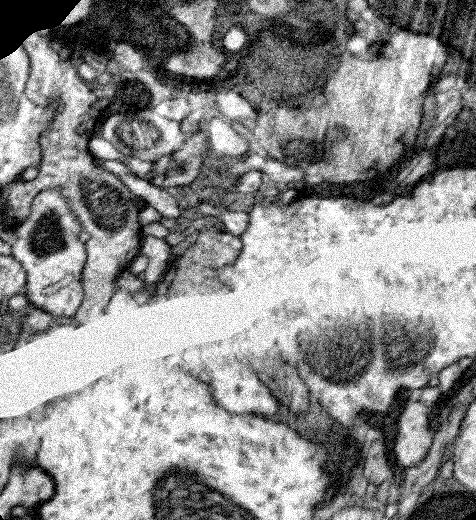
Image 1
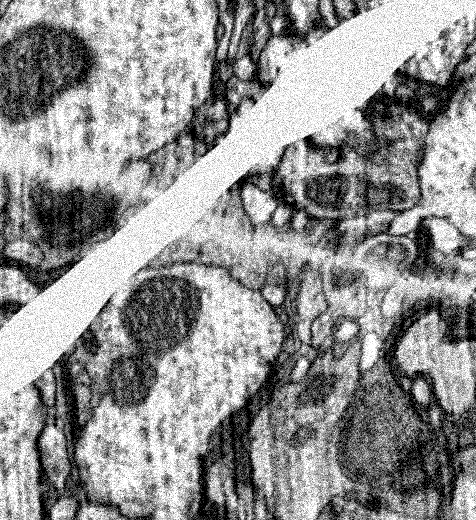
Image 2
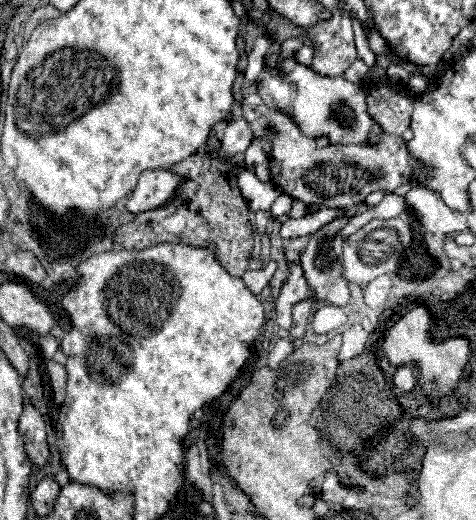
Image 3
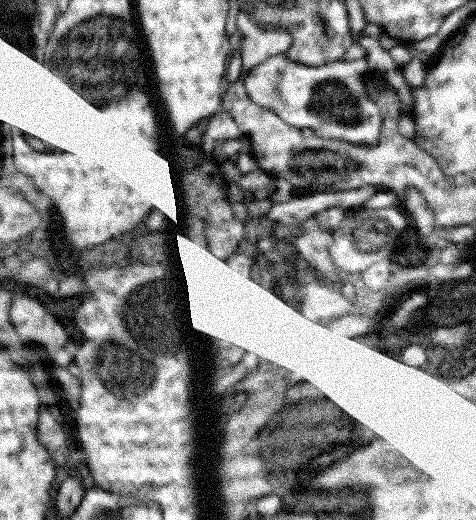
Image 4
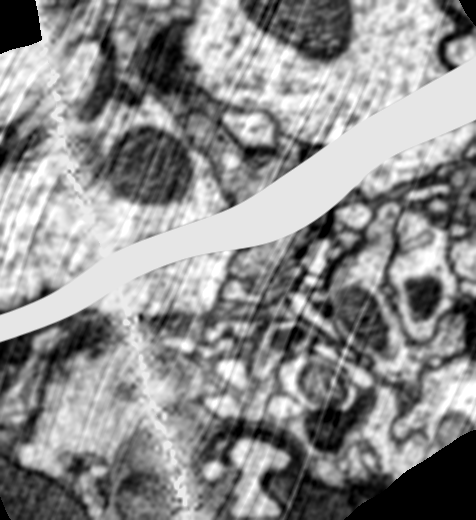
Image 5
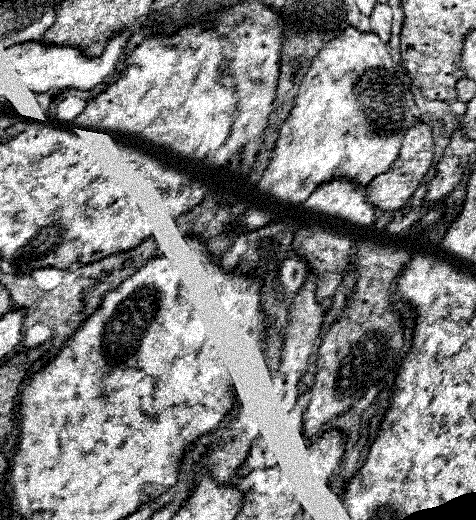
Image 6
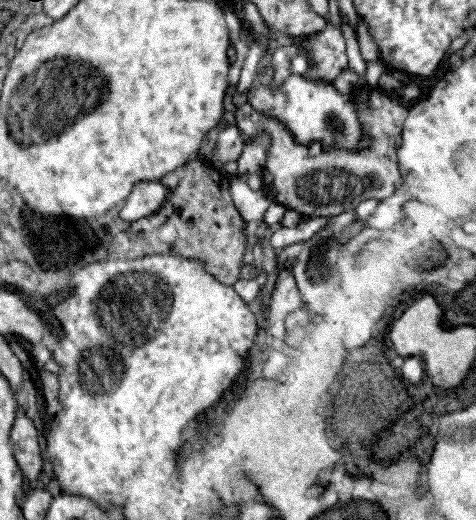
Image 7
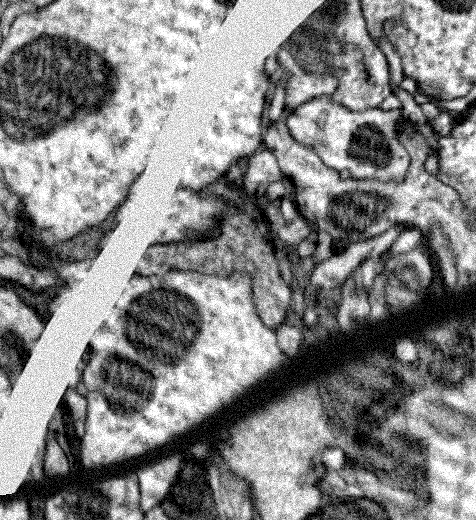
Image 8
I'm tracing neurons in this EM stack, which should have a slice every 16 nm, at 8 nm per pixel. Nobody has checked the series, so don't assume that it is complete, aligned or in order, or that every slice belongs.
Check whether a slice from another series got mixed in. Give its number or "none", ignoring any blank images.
6

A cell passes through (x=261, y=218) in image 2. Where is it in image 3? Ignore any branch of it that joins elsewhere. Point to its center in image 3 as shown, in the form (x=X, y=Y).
(x=260, y=196)

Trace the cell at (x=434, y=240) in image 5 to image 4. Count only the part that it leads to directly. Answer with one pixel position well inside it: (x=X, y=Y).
(x=328, y=98)

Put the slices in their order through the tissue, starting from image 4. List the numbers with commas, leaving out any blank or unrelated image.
4, 8, 1, 5, 3, 7, 2

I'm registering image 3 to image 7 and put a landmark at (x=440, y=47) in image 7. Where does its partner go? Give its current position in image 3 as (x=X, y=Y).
(x=448, y=38)

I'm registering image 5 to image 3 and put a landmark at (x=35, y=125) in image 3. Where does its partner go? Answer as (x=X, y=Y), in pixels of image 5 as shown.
(x=258, y=1)

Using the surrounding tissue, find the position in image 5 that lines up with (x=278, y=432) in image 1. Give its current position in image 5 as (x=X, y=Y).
(x=220, y=95)

